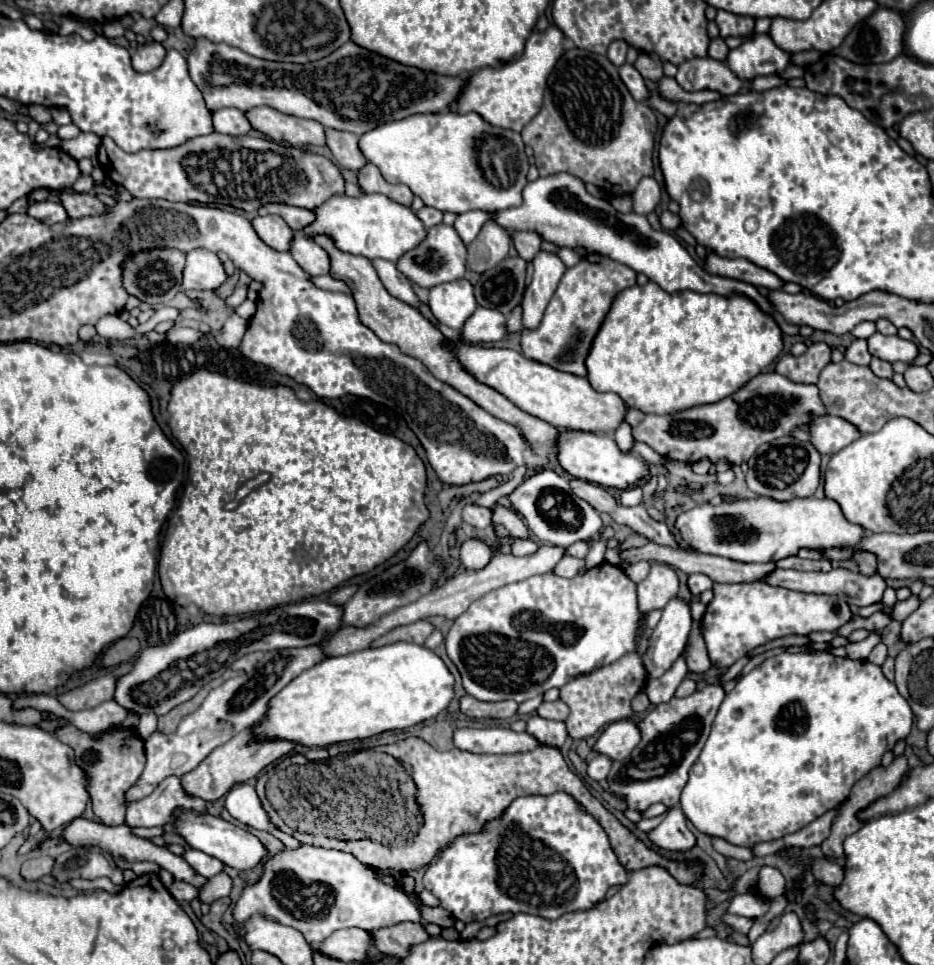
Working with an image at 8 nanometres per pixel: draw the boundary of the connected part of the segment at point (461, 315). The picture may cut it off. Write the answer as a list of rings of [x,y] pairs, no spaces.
[[[464,278],[430,288],[428,306],[432,314],[438,318],[438,322],[454,330],[462,330],[464,322],[478,308],[472,284]]]

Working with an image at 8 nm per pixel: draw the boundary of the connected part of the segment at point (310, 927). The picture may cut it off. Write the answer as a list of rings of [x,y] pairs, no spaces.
[[[300,844],[298,848],[284,848],[282,852],[270,854],[264,860],[260,880],[256,884],[248,884],[242,888],[242,894],[232,910],[234,922],[244,922],[252,914],[264,914],[272,920],[278,920],[280,924],[300,930],[310,946],[320,944],[326,936],[330,936],[332,932],[342,930],[342,928],[370,930],[370,928],[388,928],[390,924],[408,922],[408,920],[410,922],[422,920],[420,910],[404,894],[404,890],[378,880],[374,868],[362,864],[354,854],[334,850],[334,848],[308,846],[308,844]]]

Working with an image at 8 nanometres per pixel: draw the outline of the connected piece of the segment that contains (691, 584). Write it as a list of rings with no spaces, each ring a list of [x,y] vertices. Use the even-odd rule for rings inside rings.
[[[694,574],[694,576],[688,576],[688,588],[692,594],[702,594],[704,590],[710,590],[712,588],[712,580],[706,576],[706,574]]]

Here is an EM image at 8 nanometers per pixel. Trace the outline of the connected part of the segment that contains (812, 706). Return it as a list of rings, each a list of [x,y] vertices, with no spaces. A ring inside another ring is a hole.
[[[830,650],[794,652],[794,654],[782,652],[778,656],[766,658],[760,666],[756,666],[744,678],[740,678],[738,684],[726,694],[726,698],[720,704],[720,710],[716,714],[716,720],[712,724],[710,738],[708,738],[702,754],[698,756],[694,766],[690,768],[690,778],[688,778],[688,782],[682,790],[680,808],[684,810],[686,818],[692,820],[692,824],[700,832],[704,832],[708,836],[720,836],[720,838],[724,838],[724,840],[728,840],[736,846],[748,846],[750,848],[752,844],[758,844],[758,842],[778,840],[786,834],[798,832],[800,828],[814,822],[816,818],[820,818],[828,810],[836,808],[846,798],[846,792],[850,792],[850,788],[854,786],[854,780],[860,780],[862,776],[866,776],[866,772],[870,772],[870,768],[876,768],[882,760],[882,754],[886,750],[892,750],[898,740],[902,740],[910,734],[912,722],[914,722],[914,714],[912,714],[908,702],[900,696],[896,686],[890,680],[886,680],[880,666],[870,664],[868,660],[840,658],[840,656],[830,654]]]

